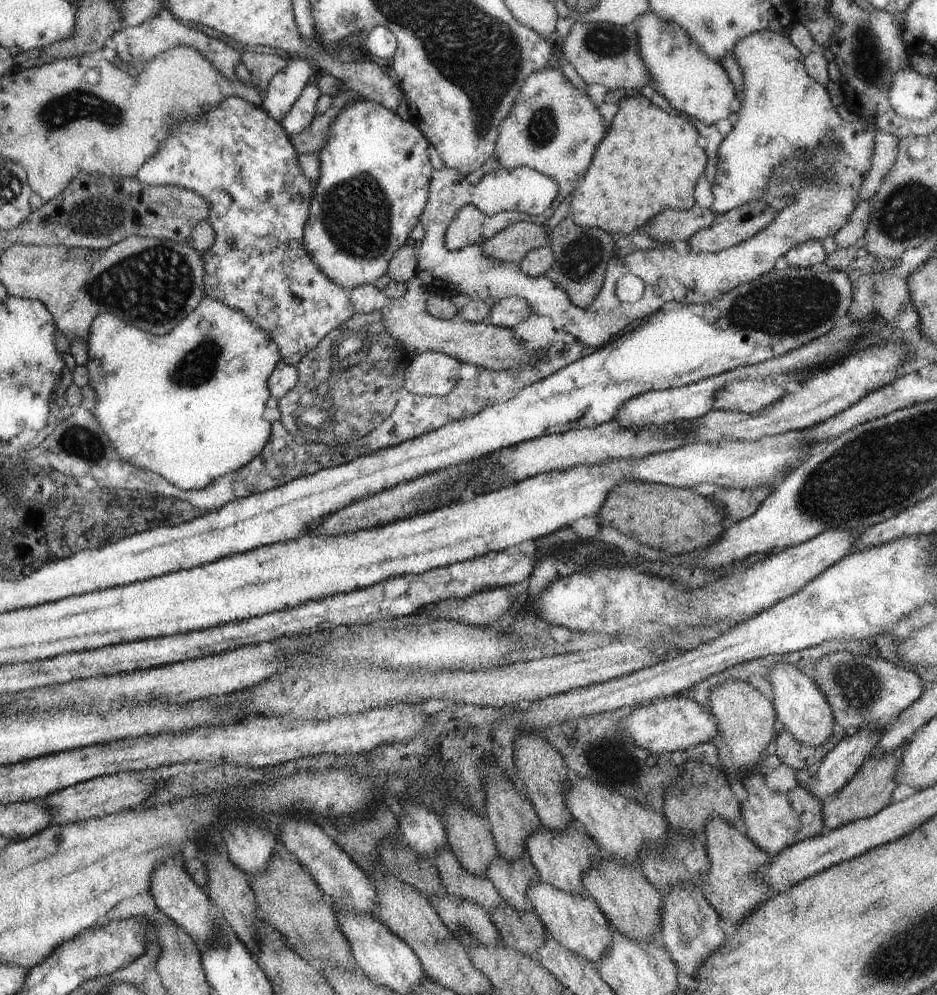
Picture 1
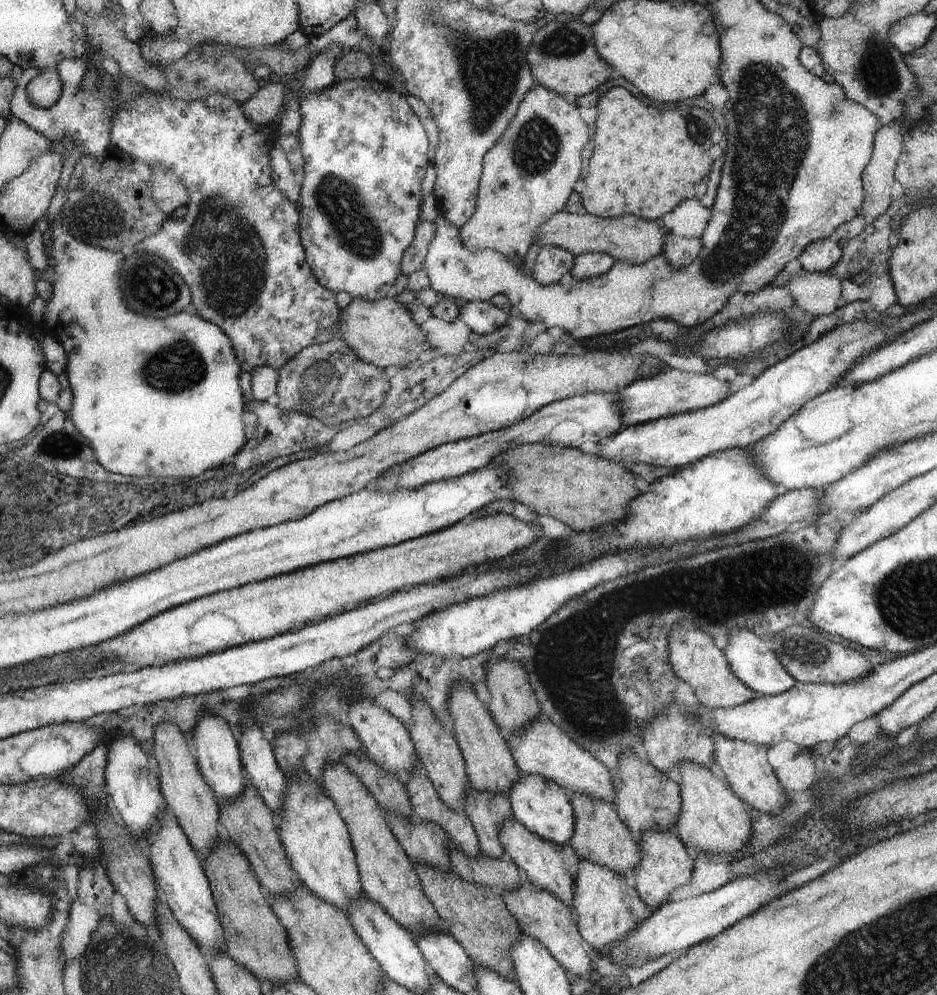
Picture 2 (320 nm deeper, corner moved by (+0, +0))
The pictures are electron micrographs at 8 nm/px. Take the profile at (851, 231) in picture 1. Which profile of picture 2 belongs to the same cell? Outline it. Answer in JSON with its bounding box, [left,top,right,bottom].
[861,121,903,222]

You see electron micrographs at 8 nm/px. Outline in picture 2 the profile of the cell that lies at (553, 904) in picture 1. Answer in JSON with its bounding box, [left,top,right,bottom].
[498,819,579,910]

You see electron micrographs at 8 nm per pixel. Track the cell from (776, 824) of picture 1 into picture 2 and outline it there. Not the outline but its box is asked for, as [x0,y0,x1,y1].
[711,733,789,814]

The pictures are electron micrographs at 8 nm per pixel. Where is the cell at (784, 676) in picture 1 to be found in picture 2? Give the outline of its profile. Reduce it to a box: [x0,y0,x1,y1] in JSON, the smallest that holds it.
[722,629,798,696]

